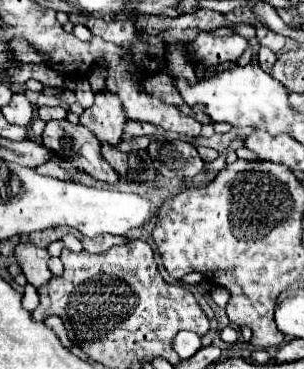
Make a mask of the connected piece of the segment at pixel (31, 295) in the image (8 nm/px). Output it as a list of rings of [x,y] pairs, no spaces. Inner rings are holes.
[[[27,283],[27,285],[24,287],[22,305],[30,312],[34,311],[39,305],[39,296],[37,290],[29,283]]]

